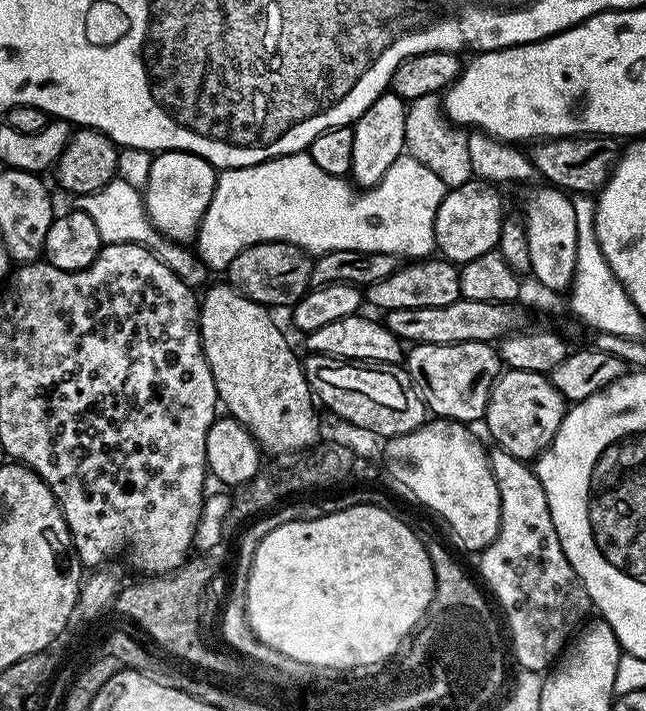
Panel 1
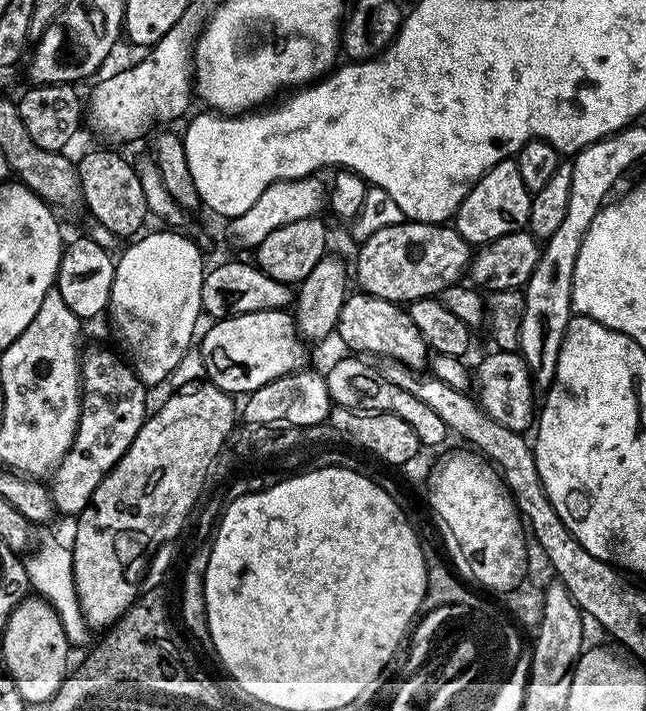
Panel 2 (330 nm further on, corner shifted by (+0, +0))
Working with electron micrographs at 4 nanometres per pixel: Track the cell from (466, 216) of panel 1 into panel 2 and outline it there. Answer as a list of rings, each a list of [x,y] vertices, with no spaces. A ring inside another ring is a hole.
[[[509,158],[495,164],[469,190],[455,214],[454,227],[458,234],[462,234],[466,243],[483,246],[494,238],[502,238],[502,234],[525,231],[530,218],[531,205],[532,193],[526,190],[526,182],[522,182],[522,174],[518,174],[515,159]]]

